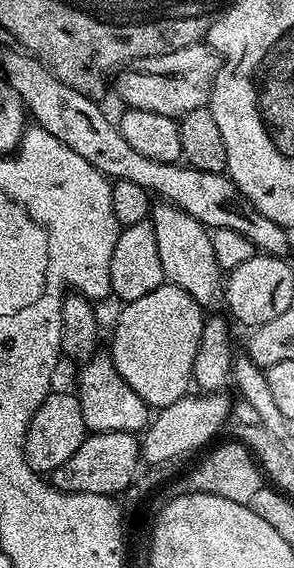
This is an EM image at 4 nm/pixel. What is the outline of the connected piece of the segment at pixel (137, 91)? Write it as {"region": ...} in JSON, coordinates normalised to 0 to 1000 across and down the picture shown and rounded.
{"region":[[[701,76],[622,83],[619,88],[585,90],[571,97],[531,97],[527,100],[493,100],[473,107],[452,107],[425,118],[405,120],[395,129],[401,134],[401,164],[415,169],[418,178],[412,183],[449,192],[531,195],[531,202],[571,202],[595,210],[616,210],[639,195],[667,195],[711,187],[745,113],[741,95]]]}

